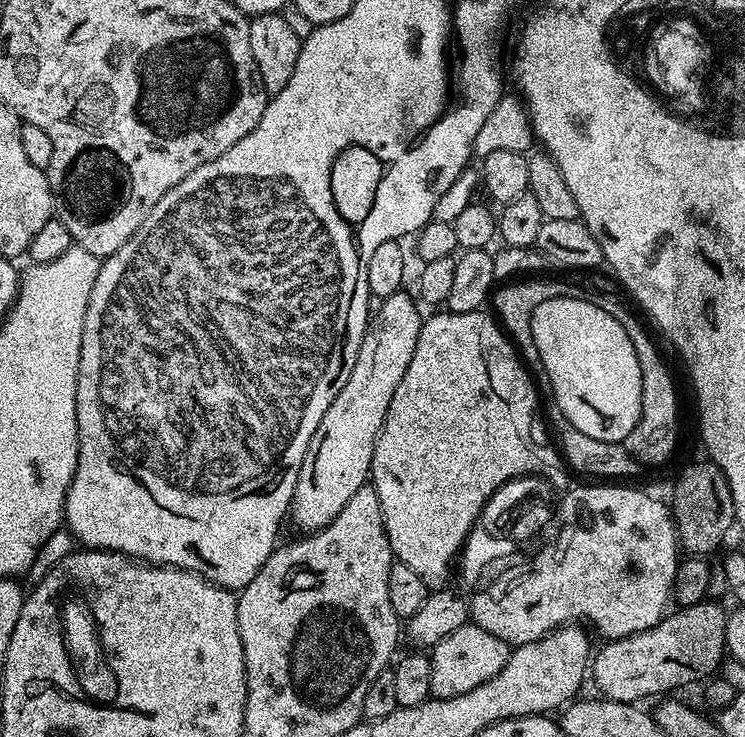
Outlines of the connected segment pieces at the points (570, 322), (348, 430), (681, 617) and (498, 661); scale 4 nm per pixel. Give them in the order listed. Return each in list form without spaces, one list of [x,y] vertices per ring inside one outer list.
[[[561,294],[533,310],[531,347],[540,355],[540,364],[548,375],[547,387],[552,390],[564,417],[588,438],[623,445],[630,430],[638,426],[642,412],[642,371],[634,342],[630,342],[630,334],[626,334],[621,323],[591,299],[579,300]]]
[[[395,292],[375,305],[354,358],[354,370],[350,370],[346,386],[338,390],[330,410],[322,414],[314,438],[310,438],[290,509],[290,520],[301,528],[301,533],[311,534],[334,522],[338,510],[369,483],[374,446],[386,422],[386,410],[390,410],[390,398],[394,398],[394,390],[398,390],[398,382],[402,382],[406,366],[414,358],[414,346],[418,346],[422,315],[416,309],[417,301],[406,293]]]
[[[708,603],[677,607],[676,613],[673,611],[665,615],[650,630],[642,630],[621,640],[607,641],[604,649],[595,653],[590,664],[591,679],[596,679],[597,686],[604,691],[601,693],[610,700],[636,704],[644,702],[640,700],[647,696],[660,698],[675,693],[672,692],[675,688],[684,688],[695,680],[711,677],[715,673],[712,671],[721,667],[726,656],[724,643],[728,617],[725,609]]]
[[[463,624],[454,634],[446,634],[442,642],[430,649],[430,693],[435,699],[458,698],[458,694],[466,694],[474,690],[474,686],[482,686],[508,661],[509,645],[504,644],[494,634],[486,634],[476,624]]]

